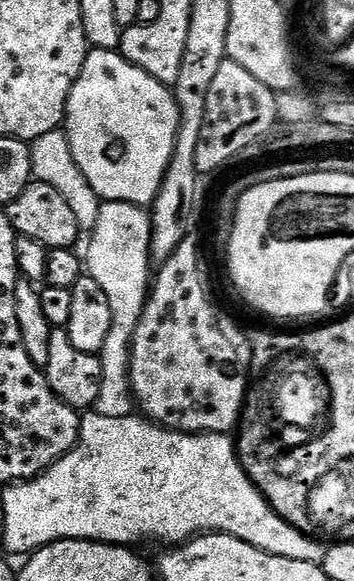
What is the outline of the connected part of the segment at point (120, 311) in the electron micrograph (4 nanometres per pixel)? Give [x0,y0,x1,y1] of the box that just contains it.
[84,202,152,418]

